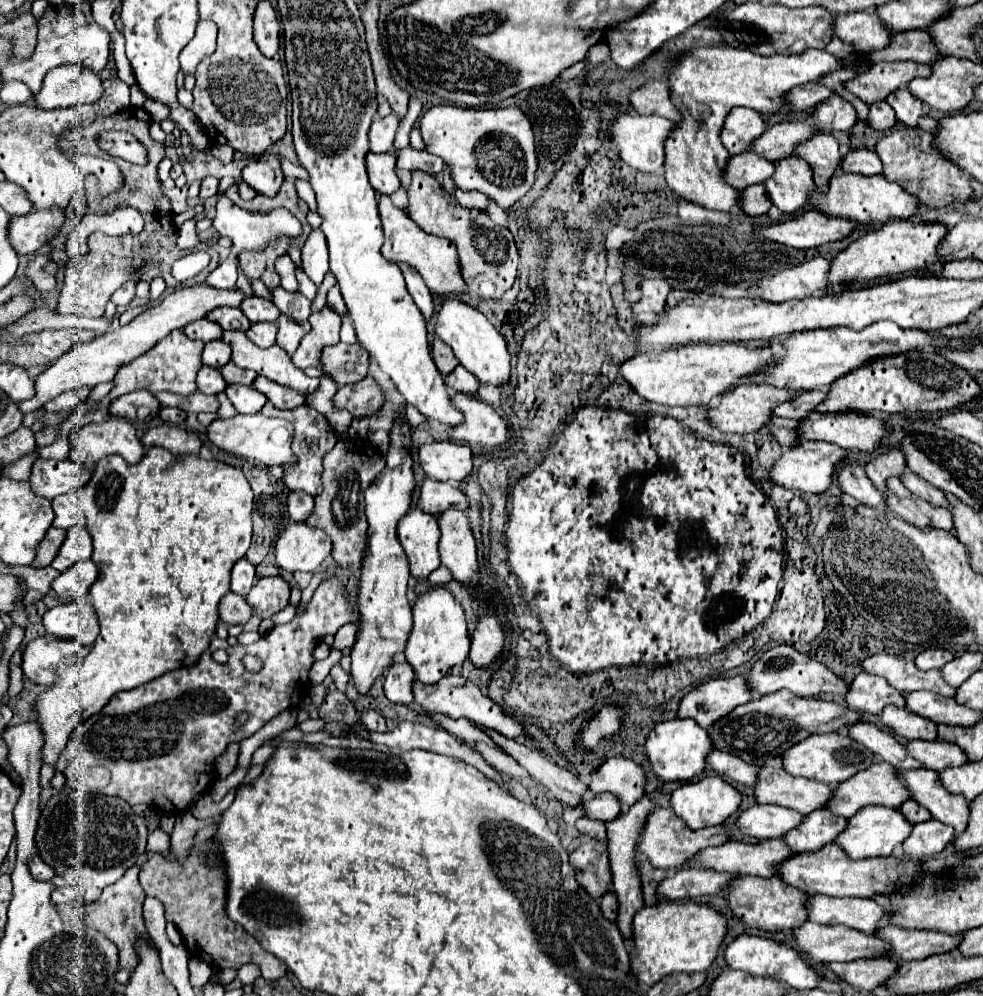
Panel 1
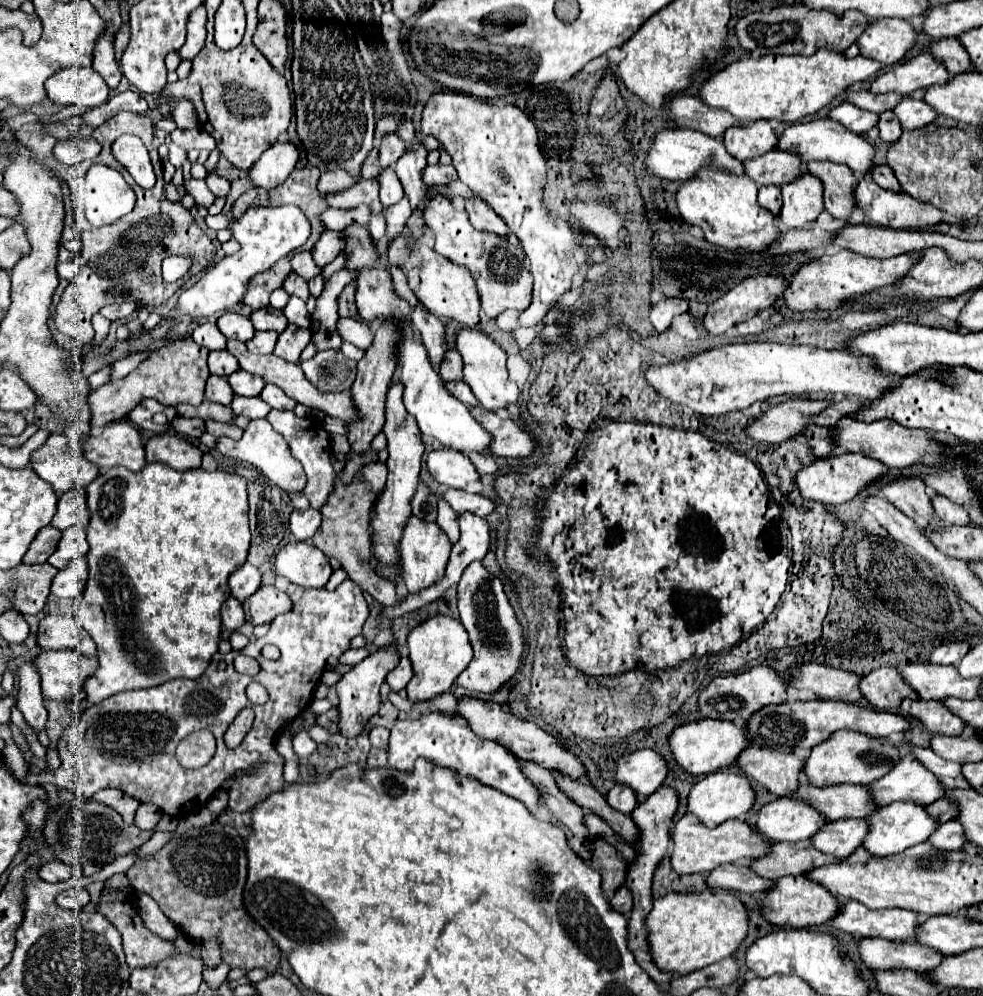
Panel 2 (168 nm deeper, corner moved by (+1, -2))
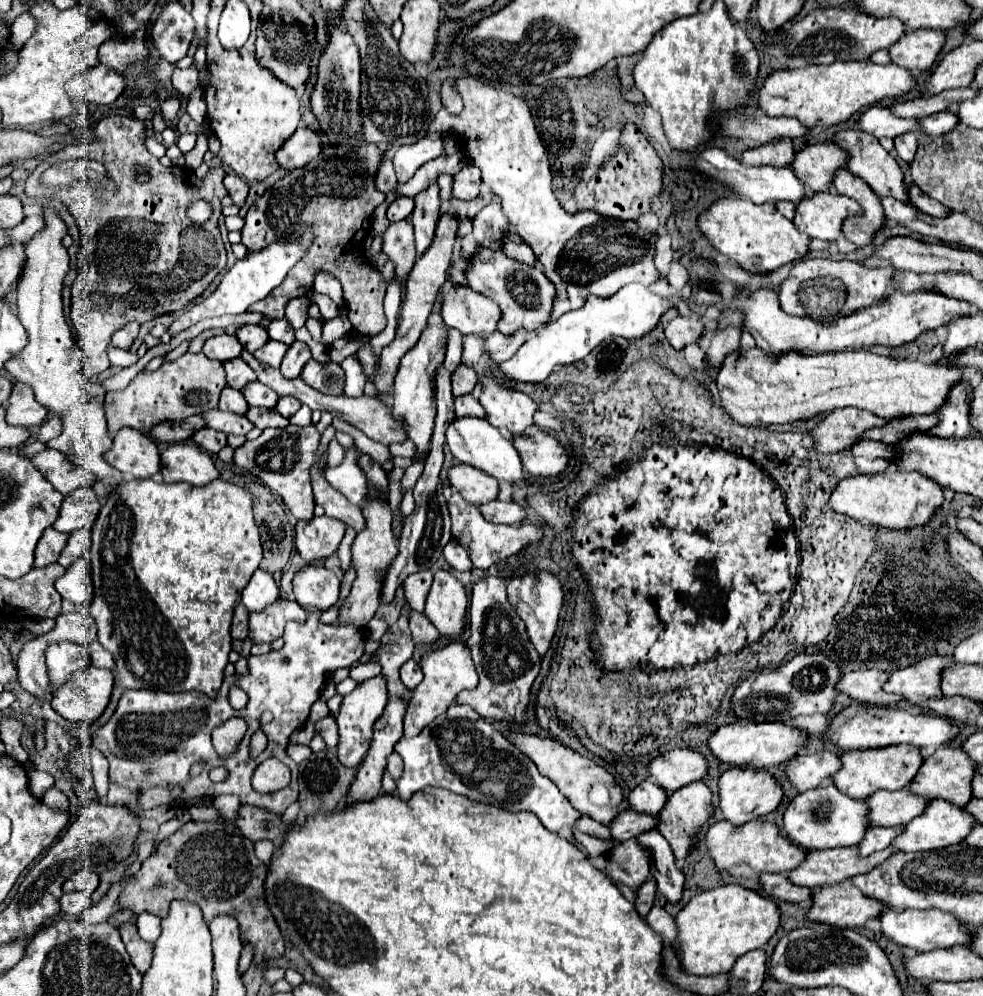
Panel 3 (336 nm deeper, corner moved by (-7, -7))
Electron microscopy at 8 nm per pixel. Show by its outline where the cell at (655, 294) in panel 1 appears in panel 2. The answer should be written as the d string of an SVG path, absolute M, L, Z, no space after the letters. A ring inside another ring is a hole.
M667 297L661 303L651 307L651 323L657 329L657 333L665 333L673 321L675 315L687 313L691 309L687 299L679 299L679 297Z

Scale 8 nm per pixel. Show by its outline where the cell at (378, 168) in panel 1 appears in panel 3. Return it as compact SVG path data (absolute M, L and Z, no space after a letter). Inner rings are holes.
M401 196L389 204L387 218L389 218L389 222L397 222L397 220L405 220L411 212L413 212L413 198Z

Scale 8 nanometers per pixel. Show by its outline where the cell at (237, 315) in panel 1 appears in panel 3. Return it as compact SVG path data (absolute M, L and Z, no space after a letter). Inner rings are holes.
M245 324L245 326L237 328L237 338L243 344L243 348L249 352L255 352L269 340L267 330L261 324Z

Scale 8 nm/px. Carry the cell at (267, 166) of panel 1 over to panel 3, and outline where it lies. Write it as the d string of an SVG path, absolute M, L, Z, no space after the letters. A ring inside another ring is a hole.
M299 126L295 134L275 154L283 170L297 170L309 164L321 152L321 132Z

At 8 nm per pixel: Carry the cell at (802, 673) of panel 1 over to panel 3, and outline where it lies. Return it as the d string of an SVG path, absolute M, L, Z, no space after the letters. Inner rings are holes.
M859 670L859 672L847 672L839 678L839 684L835 686L837 692L847 694L855 702L871 704L871 706L889 706L901 700L901 696L883 692L883 682L887 680L885 672L879 670Z

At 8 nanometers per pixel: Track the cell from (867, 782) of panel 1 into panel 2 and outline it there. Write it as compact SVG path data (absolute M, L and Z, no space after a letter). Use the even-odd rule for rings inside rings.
M905 755L889 775L877 781L873 787L875 801L881 805L889 805L893 801L913 799L915 803L935 803L945 793L945 787L939 779L915 757Z

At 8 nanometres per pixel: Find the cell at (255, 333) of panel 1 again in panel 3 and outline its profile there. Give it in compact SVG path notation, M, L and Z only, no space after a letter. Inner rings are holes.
M269 340L263 348L259 348L259 350L255 352L255 356L257 356L261 362L265 362L265 364L269 364L269 366L273 366L273 368L279 368L285 352L287 352L287 346L285 346L285 344L279 344L279 342L275 342L275 340Z

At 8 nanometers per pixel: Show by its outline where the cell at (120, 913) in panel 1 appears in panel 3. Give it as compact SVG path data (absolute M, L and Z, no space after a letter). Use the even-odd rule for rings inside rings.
M123 922L119 926L119 932L121 932L123 944L127 946L127 952L131 956L131 962L135 964L135 968L137 970L147 970L151 966L151 960L153 960L153 944L145 942L139 936L137 926L133 922Z

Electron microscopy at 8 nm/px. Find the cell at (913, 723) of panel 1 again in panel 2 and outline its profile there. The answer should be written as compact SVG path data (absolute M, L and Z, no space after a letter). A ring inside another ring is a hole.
M905 699L899 707L901 713L919 719L931 733L939 735L961 735L965 721L951 713L943 701L923 701L923 699Z

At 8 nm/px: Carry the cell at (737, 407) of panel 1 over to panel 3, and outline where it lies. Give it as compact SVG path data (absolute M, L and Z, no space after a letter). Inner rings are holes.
M837 408L835 412L829 412L811 432L811 440L815 450L821 454L833 454L847 450L851 444L855 444L861 434L867 428L883 426L885 420L859 408Z

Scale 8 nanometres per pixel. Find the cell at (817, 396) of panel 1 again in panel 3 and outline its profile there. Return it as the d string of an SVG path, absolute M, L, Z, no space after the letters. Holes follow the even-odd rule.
M901 416L895 420L887 420L883 428L871 428L871 432L863 432L867 440L879 440L885 444L897 444L905 436L913 432L925 432L937 424L935 416Z

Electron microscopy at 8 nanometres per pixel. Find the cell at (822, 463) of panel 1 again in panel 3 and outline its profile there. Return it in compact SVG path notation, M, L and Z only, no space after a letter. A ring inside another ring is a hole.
M889 468L873 476L857 474L843 478L835 486L835 492L831 492L829 508L863 524L879 524L885 528L913 528L927 524L935 510L943 506L943 502L943 490L933 480L921 476L919 472L899 472L895 468Z

